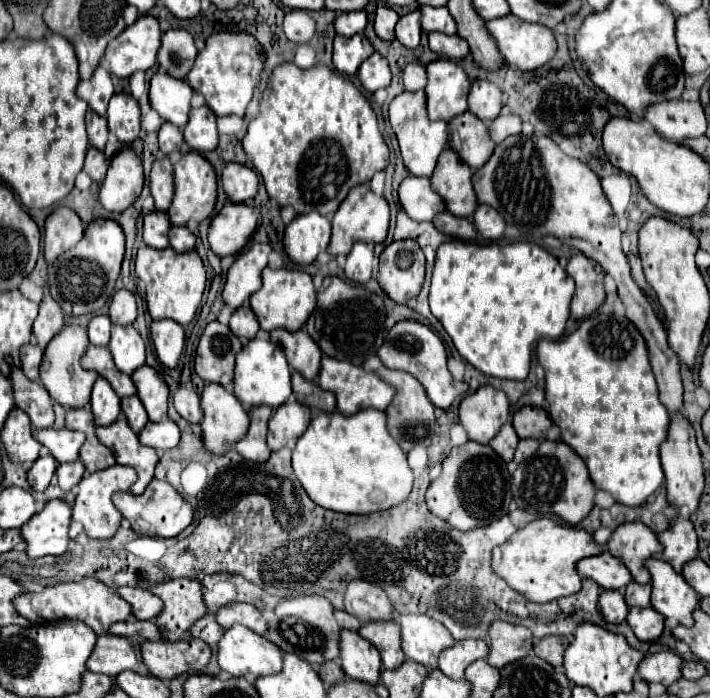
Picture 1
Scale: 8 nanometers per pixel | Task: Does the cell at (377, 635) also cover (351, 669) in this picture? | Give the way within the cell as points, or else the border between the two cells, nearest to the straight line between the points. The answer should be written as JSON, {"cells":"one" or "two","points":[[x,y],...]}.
{"cells":"two","points":[[358,632],[365,640],[370,641],[370,643],[372,643],[372,645],[374,645],[374,647],[378,649],[378,651],[380,652],[383,669]]}

